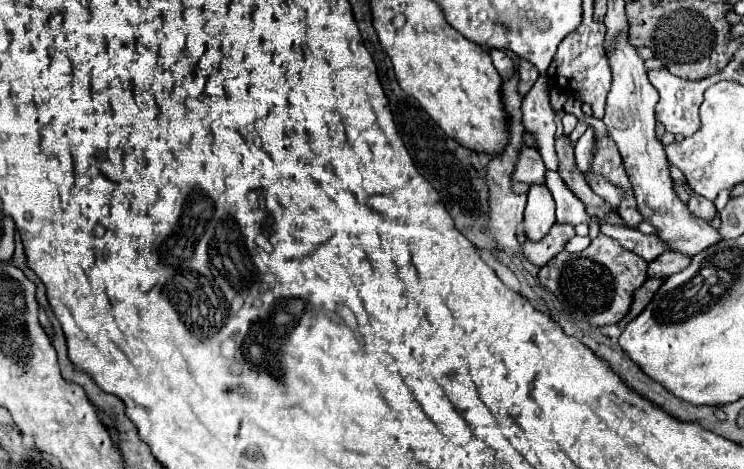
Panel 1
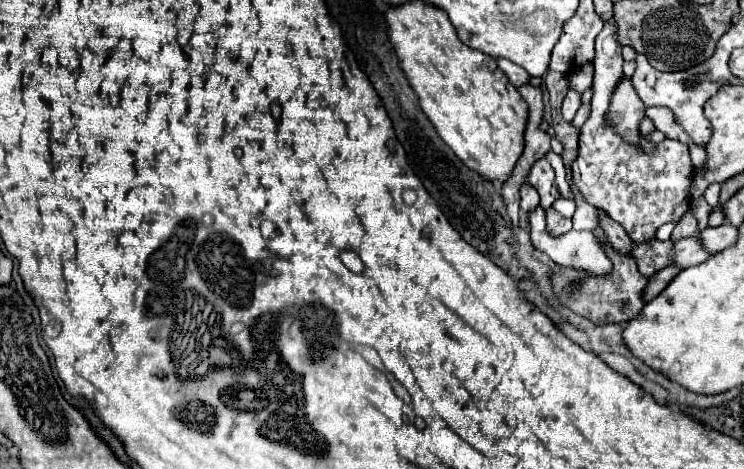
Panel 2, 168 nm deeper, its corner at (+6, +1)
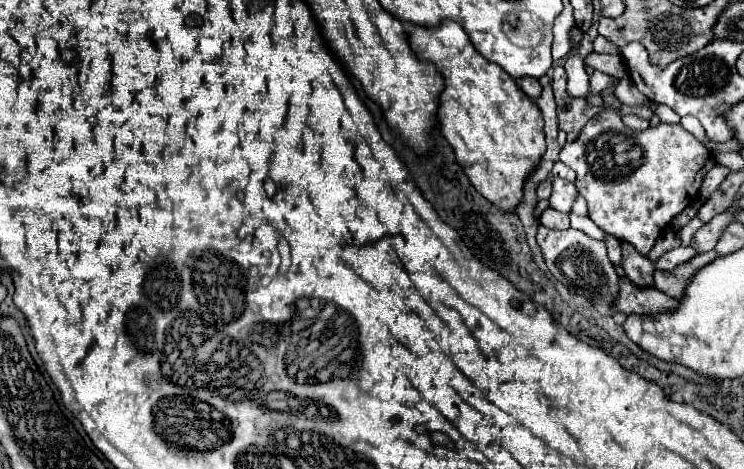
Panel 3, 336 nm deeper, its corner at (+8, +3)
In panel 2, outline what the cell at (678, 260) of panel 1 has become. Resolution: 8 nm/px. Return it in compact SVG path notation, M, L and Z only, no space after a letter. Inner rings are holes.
M700 235L680 239L674 245L674 265L678 267L692 267L692 265L704 263L708 257L710 253L702 247Z

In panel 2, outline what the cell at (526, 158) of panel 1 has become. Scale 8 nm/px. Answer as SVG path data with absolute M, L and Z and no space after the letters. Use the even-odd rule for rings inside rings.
M540 159L540 161L534 163L534 167L532 167L530 175L528 175L528 183L538 189L542 209L550 209L554 199L560 197L558 185L554 181L554 169L550 167L550 163L546 159Z

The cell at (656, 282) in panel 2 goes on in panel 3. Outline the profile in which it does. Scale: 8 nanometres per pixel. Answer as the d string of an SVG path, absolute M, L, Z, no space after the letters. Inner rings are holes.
M708 251L708 253L700 253L700 255L692 257L690 261L678 265L672 271L654 271L654 287L660 289L662 293L666 293L668 297L680 299L680 293L684 291L684 281L692 273L696 273L696 269L702 269L704 265L708 265L716 257L718 257L716 251Z

